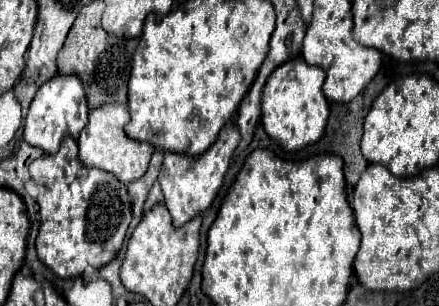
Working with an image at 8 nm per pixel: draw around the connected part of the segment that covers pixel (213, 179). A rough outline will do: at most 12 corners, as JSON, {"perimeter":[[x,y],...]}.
{"perimeter":[[226,124],[202,156],[164,154],[174,228],[210,208],[240,142]]}

